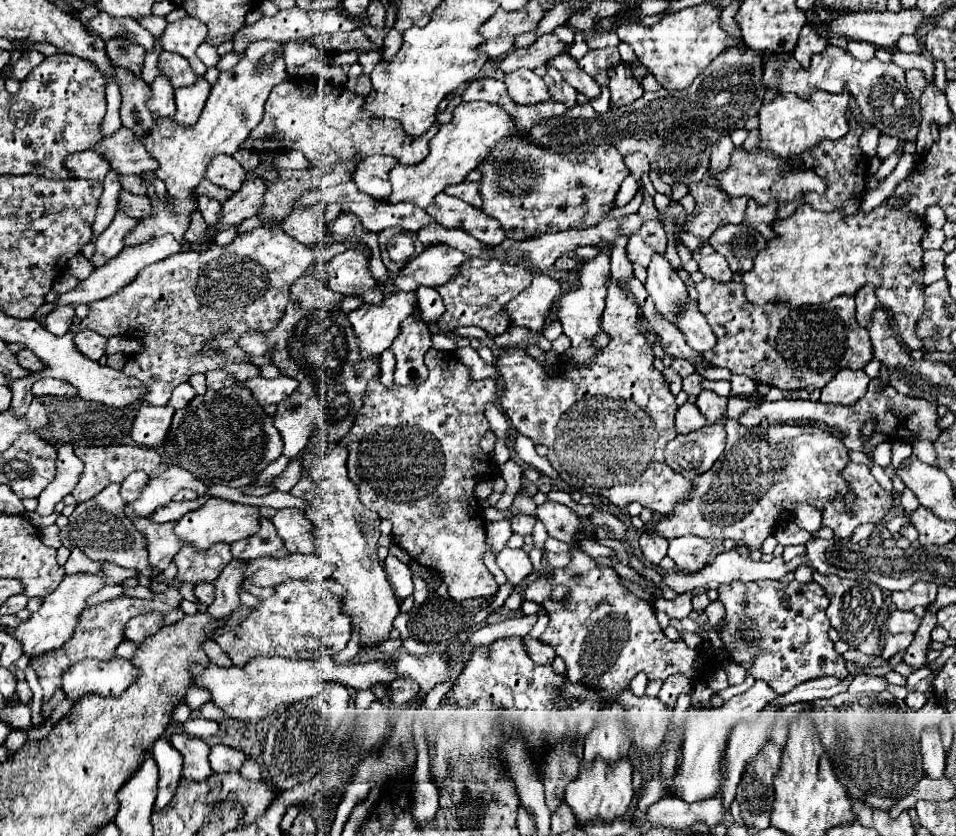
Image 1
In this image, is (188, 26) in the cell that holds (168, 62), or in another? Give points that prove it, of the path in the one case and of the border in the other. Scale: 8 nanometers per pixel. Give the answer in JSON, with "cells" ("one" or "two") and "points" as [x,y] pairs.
{"cells":"two","points":[[163,50],[180,54],[183,58],[186,58],[193,72],[200,77]]}

